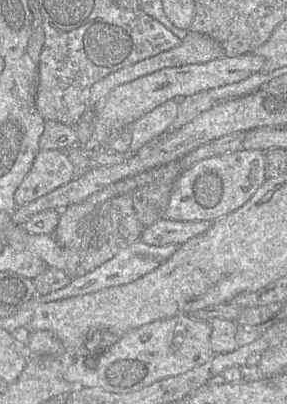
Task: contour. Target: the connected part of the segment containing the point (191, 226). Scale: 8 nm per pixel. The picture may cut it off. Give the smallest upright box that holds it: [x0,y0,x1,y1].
[140,217,214,246]

